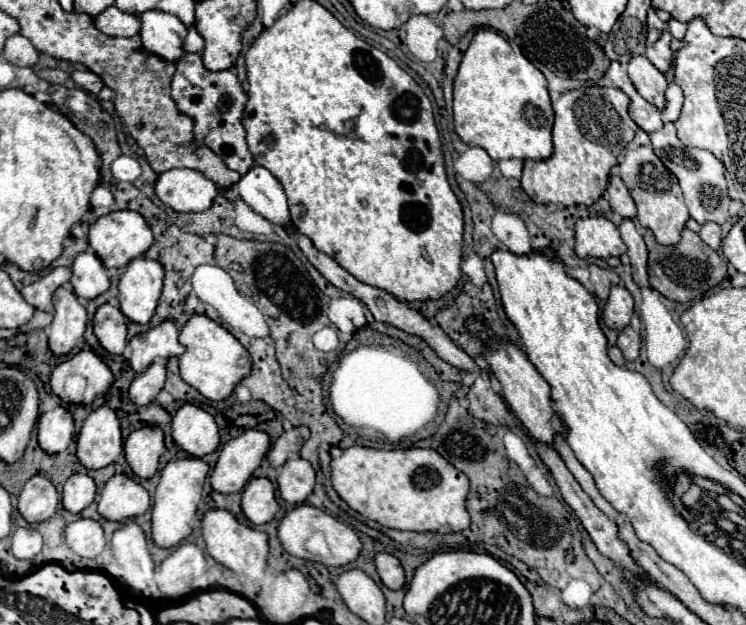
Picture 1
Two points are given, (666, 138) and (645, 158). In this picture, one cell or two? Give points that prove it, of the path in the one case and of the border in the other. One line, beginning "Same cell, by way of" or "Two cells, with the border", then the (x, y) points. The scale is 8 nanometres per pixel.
Two cells, with the border (651, 145), (654, 154), (660, 158), (664, 166), (678, 179), (683, 192), (684, 202), (688, 207), (691, 217)

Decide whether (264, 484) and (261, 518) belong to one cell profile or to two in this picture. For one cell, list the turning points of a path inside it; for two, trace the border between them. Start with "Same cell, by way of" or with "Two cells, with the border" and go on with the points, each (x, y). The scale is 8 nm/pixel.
Same cell, by way of (257, 500)

